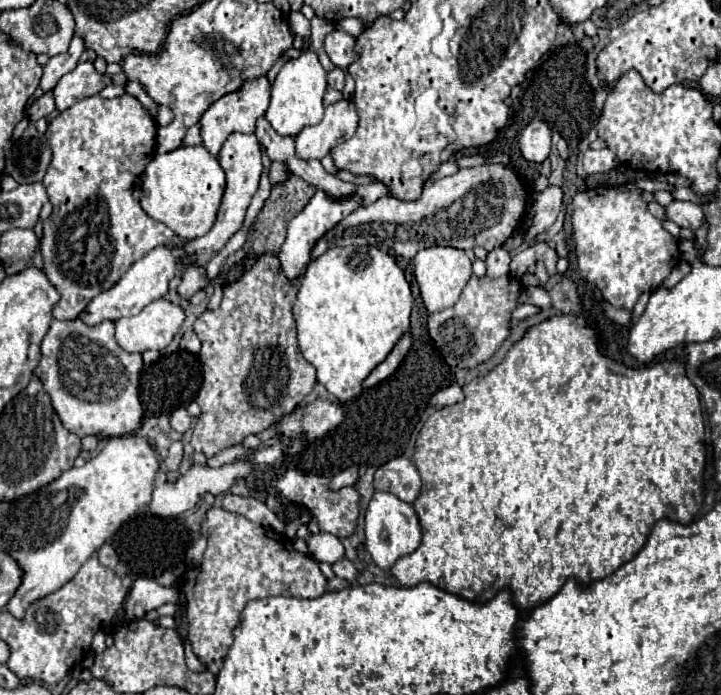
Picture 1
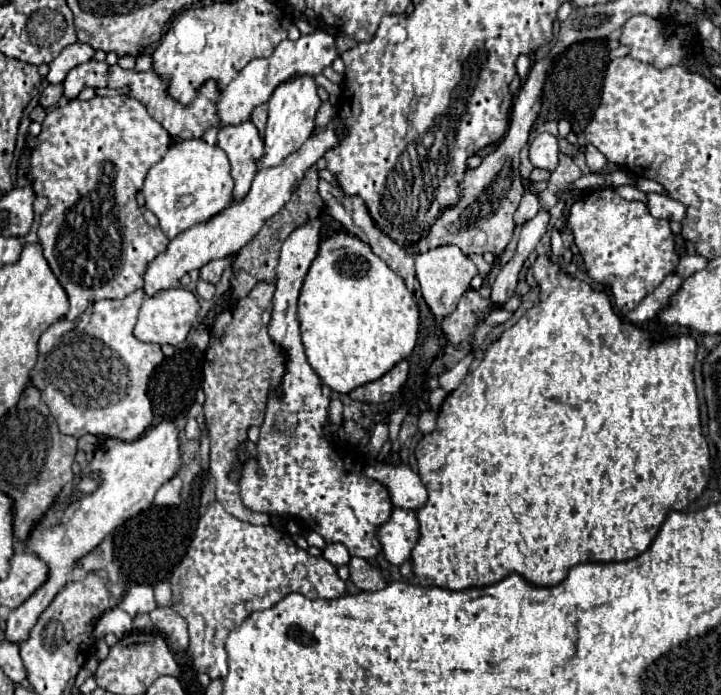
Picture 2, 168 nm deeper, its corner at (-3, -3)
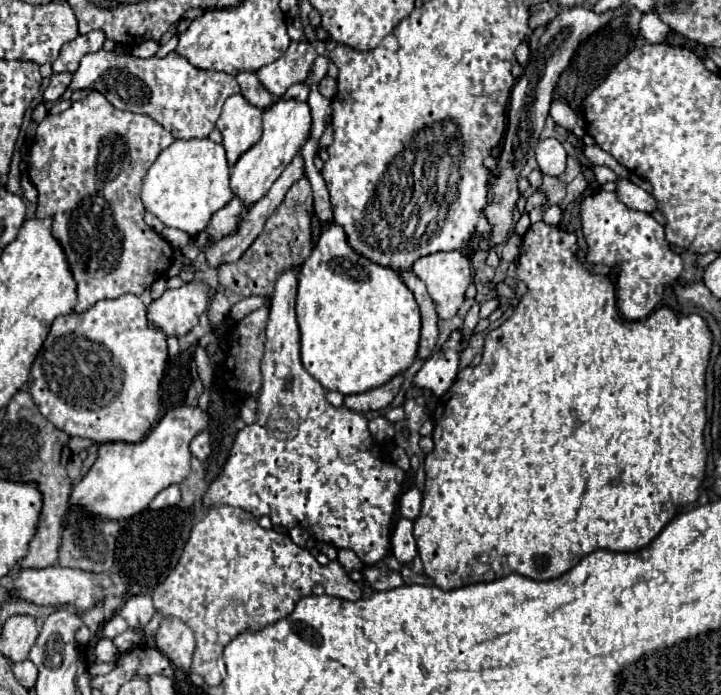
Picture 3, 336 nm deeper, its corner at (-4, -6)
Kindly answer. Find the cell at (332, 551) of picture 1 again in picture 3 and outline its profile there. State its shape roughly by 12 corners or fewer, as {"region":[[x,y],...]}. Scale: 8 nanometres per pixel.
{"region":[[338,550],[338,562],[350,570],[362,570],[364,562],[352,550]]}

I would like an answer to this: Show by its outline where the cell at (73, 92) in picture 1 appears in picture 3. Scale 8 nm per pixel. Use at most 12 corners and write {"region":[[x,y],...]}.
{"region":[[98,50],[70,88],[94,88],[174,138],[206,138],[234,76]]}

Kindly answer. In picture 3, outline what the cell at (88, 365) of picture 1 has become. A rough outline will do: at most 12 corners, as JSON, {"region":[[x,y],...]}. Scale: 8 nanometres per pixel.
{"region":[[134,294],[58,316],[28,380],[68,436],[140,442],[167,336]]}

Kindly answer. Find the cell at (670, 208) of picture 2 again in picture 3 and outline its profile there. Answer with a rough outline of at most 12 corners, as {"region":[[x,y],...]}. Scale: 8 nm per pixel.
{"region":[[626,178],[616,180],[616,196],[634,210],[654,212],[656,200]]}

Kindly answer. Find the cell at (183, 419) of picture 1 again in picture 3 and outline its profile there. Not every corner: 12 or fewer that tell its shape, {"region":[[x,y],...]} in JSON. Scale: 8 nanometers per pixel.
{"region":[[200,432],[192,444],[192,456],[206,460],[212,454],[210,432]]}

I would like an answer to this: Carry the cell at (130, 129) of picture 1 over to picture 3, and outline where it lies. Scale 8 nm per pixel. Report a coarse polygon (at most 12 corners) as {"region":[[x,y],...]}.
{"region":[[100,92],[38,124],[76,312],[174,262],[140,182],[172,134]]}

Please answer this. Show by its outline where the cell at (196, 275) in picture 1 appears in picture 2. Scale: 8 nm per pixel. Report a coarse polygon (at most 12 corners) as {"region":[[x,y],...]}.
{"region":[[217,259],[199,269],[199,279],[217,285],[231,259]]}

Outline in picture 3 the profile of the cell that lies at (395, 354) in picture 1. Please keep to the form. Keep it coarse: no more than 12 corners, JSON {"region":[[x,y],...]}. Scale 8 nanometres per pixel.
{"region":[[402,376],[378,388],[344,396],[344,406],[362,414],[384,410]]}

